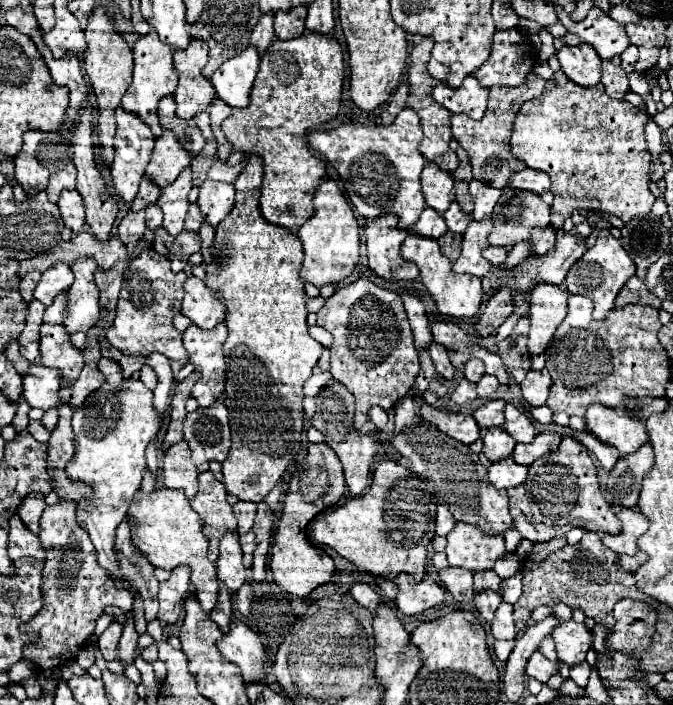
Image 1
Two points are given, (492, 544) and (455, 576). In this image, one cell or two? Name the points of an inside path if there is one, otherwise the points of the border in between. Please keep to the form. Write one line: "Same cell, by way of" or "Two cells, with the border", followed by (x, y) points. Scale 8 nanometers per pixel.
Two cells, with the border (450, 566), (463, 567), (464, 569), (469, 569), (470, 571), (474, 572)

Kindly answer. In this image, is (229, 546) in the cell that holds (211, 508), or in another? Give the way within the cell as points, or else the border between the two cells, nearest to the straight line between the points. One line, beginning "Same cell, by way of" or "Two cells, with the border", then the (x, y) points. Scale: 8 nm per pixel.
Two cells, with the border (215, 563), (218, 560), (218, 557), (220, 557), (219, 544), (220, 539), (224, 536), (224, 533), (227, 533), (228, 531), (237, 531)

